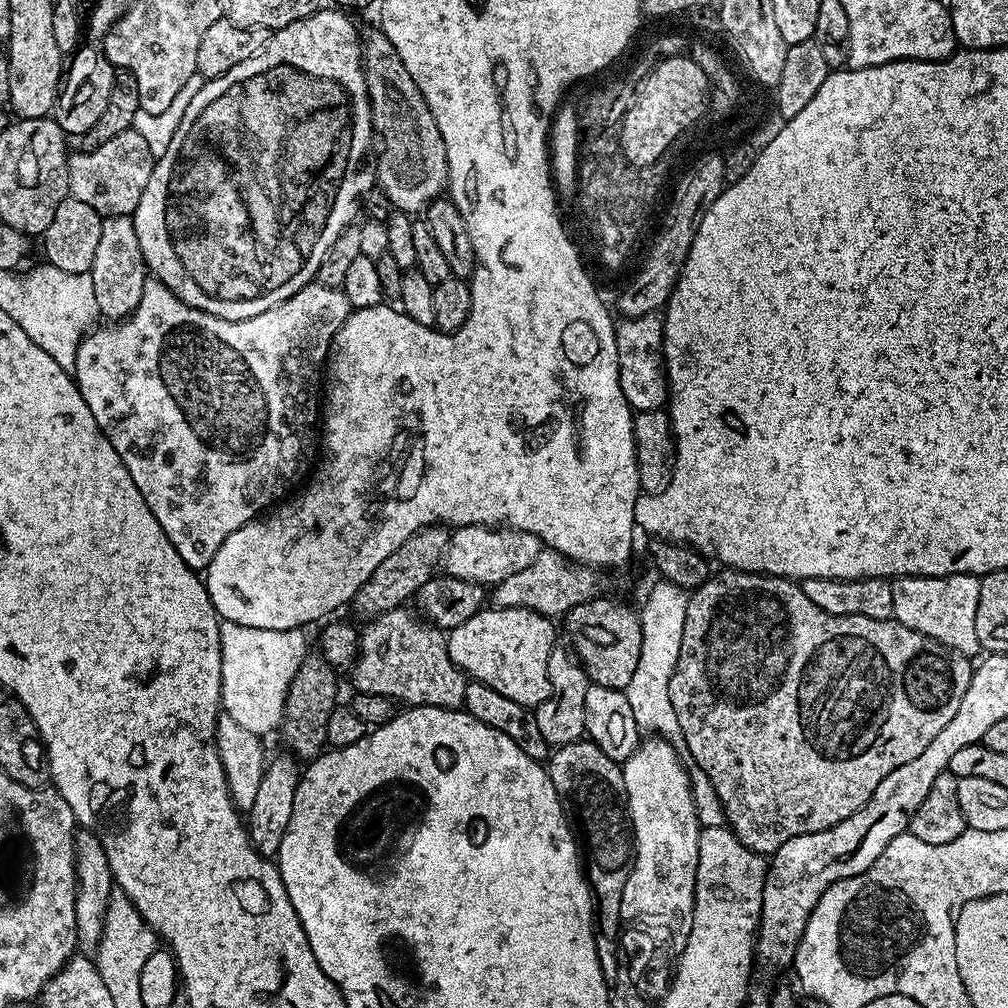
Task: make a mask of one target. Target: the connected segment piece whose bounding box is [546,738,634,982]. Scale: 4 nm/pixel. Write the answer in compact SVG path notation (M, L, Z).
M587 738L563 744L555 749L546 761L548 777L568 817L572 834L576 838L576 846L580 849L583 867L586 869L588 887L592 890L594 901L594 927L596 930L596 949L598 950L598 966L602 966L604 979L616 982L620 976L620 952L616 949L616 935L622 929L620 907L622 906L622 890L626 887L626 878L632 869L634 859L634 837L632 822L628 818L628 795L624 785L624 774L621 765L615 760L606 758L594 741Z

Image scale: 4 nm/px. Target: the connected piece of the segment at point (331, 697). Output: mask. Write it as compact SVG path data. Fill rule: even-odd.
M309 654L304 657L298 674L294 674L294 682L290 682L290 690L286 694L282 733L284 732L284 740L288 743L287 751L301 761L311 761L319 756L325 747L326 722L330 722L332 709L338 704L336 676L337 669L329 668L323 656Z

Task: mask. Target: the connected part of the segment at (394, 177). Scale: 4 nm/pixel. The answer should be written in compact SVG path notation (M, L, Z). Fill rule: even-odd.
M379 30L362 40L364 81L368 91L368 105L372 111L371 131L380 139L380 153L376 156L374 180L386 194L389 205L397 212L423 213L431 200L445 191L448 182L448 159L438 122L430 114L430 106L418 90L410 70L402 66L398 50Z

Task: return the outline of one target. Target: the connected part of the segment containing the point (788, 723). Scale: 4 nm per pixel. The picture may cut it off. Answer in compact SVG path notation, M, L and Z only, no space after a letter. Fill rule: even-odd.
M720 571L724 572L709 575L708 581L688 597L682 650L670 678L670 706L674 706L674 714L678 714L678 726L692 755L691 763L706 772L714 794L718 794L727 827L750 850L771 854L790 842L790 838L814 834L850 818L850 814L866 806L870 794L878 790L878 782L882 782L890 770L898 770L898 766L906 766L906 762L918 758L918 754L922 754L922 750L926 750L926 746L930 746L934 737L946 727L946 722L958 714L962 694L966 694L966 686L970 686L974 664L969 657L945 648L926 634L918 634L918 630L910 630L910 626L900 624L895 618L879 620L826 614L826 610L818 610L818 606L806 598L799 583L783 576Z

